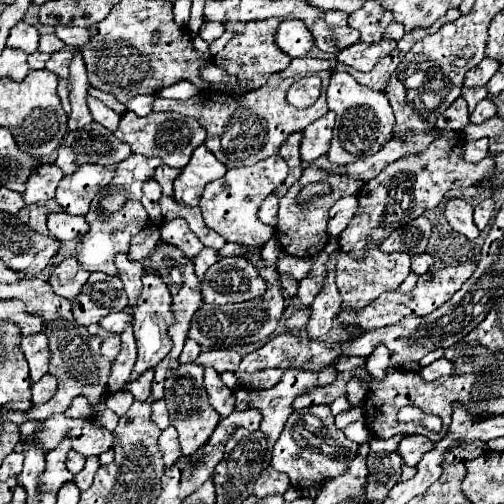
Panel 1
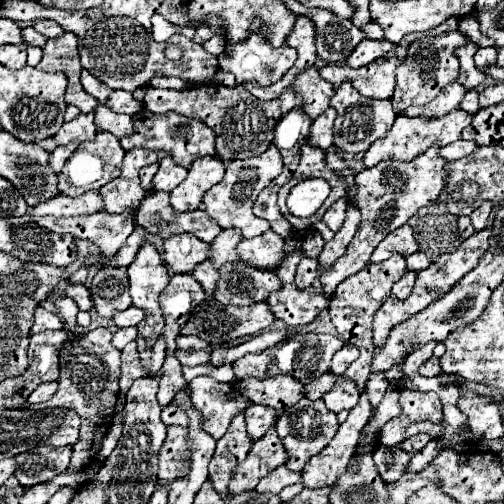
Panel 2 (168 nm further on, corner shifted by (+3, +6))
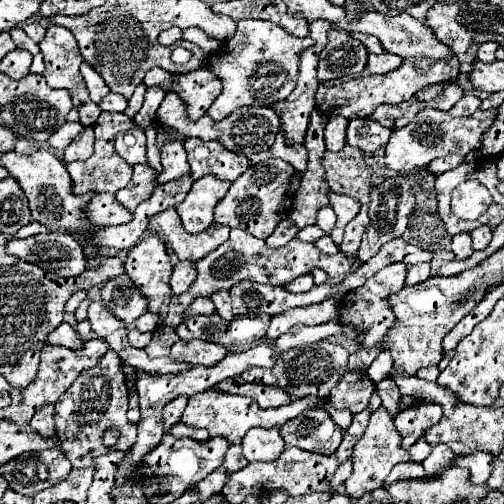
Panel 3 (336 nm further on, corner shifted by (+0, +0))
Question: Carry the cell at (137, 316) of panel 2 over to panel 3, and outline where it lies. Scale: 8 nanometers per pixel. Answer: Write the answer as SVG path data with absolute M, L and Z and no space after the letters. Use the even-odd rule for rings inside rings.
M145 312L135 320L135 328L139 332L153 332L157 326L159 326L159 314L153 314L153 312Z

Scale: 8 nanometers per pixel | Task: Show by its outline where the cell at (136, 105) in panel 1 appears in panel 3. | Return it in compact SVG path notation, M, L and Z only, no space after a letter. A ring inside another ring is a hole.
M109 92L101 102L99 102L99 108L101 110L107 110L107 112L123 112L127 108L127 100L115 92Z

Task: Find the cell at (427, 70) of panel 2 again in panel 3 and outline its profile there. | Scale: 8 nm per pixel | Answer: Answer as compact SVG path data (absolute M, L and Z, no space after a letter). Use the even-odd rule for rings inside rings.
M441 82L441 84L433 84L433 86L427 86L427 88L423 88L421 92L417 92L415 94L415 98L419 98L419 100L433 100L441 90L443 90L443 86L445 86L447 82Z

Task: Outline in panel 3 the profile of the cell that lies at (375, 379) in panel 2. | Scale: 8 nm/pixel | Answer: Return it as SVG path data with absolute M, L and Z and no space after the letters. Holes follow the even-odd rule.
M385 408L375 410L373 416L371 416L371 420L369 420L369 426L367 426L363 438L357 442L357 446L353 450L353 472L345 480L347 494L351 498L361 498L363 494L367 494L371 490L381 488L383 480L387 478L387 474L391 472L391 468L395 464L399 464L399 462L409 462L409 460L411 460L411 456L409 456L407 450L401 448L401 436L395 430L393 418L387 414Z

